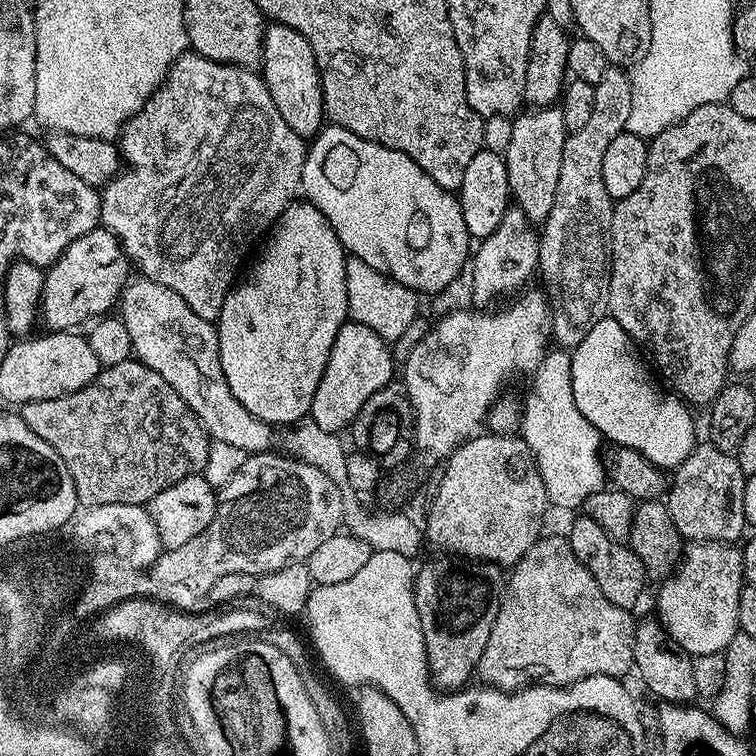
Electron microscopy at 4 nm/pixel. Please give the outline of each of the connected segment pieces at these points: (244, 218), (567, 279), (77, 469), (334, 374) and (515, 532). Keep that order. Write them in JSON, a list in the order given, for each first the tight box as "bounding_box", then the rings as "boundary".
[{"bounding_box":[99,50,306,322],"boundary":[[[189,50],[173,62],[168,71],[168,77],[160,83],[160,87],[153,96],[144,103],[142,110],[124,123],[118,137],[118,149],[123,163],[127,167],[116,179],[103,185],[102,191],[99,193],[100,224],[116,235],[129,261],[135,267],[136,264],[140,267],[139,275],[150,278],[154,282],[162,282],[162,286],[170,286],[170,290],[174,290],[174,294],[182,294],[186,306],[190,306],[190,310],[194,310],[194,314],[198,314],[198,318],[206,318],[213,322],[219,321],[222,302],[228,297],[229,290],[234,286],[234,281],[241,271],[240,263],[243,262],[248,247],[256,239],[259,241],[271,229],[272,223],[280,217],[282,210],[286,210],[286,206],[293,203],[301,191],[300,179],[306,155],[305,137],[294,134],[294,130],[290,130],[290,126],[286,126],[282,114],[278,114],[278,106],[274,106],[274,98],[270,98],[270,90],[253,69],[240,68],[237,64],[219,64]]]},{"bounding_box":[539,66,632,350],"boundary":[[[609,66],[594,90],[594,115],[582,130],[569,132],[562,150],[562,174],[558,174],[558,194],[554,210],[542,225],[539,275],[544,275],[543,291],[552,307],[552,340],[561,349],[571,350],[590,330],[609,315],[610,226],[614,202],[602,182],[602,157],[606,146],[626,131],[632,109],[632,77],[623,67]]]},{"bounding_box":[18,358,213,508],"boundary":[[[135,358],[101,367],[100,373],[86,386],[82,386],[82,390],[74,390],[74,394],[62,394],[62,398],[43,400],[42,402],[26,402],[19,405],[18,414],[26,422],[26,426],[30,426],[30,430],[34,430],[34,434],[38,434],[38,438],[42,438],[42,442],[46,442],[46,446],[50,446],[54,450],[54,454],[58,454],[58,458],[62,458],[62,462],[66,462],[66,470],[70,470],[70,478],[74,478],[77,501],[84,508],[109,505],[110,503],[132,503],[147,506],[154,498],[154,494],[162,494],[162,490],[166,490],[166,486],[174,486],[174,482],[182,482],[182,478],[187,476],[201,475],[208,465],[208,455],[213,447],[208,431],[202,426],[202,422],[194,414],[194,410],[190,410],[190,406],[186,406],[186,402],[182,402],[182,398],[170,386],[170,382],[166,382],[166,378],[162,378],[162,374],[150,370],[150,366],[146,366]]]},{"bounding_box":[311,322,394,433],"boundary":[[[345,322],[334,338],[322,382],[318,382],[318,390],[314,390],[311,423],[322,426],[322,430],[327,432],[343,433],[343,428],[345,431],[351,426],[358,410],[362,410],[366,398],[370,398],[370,394],[378,394],[378,390],[393,383],[392,362],[394,363],[394,353],[389,341],[378,338],[370,326]]]},{"bounding_box":[426,434,550,566],"boundary":[[[477,434],[465,440],[443,465],[442,484],[426,521],[426,540],[444,554],[467,556],[469,560],[488,560],[501,566],[515,566],[545,531],[544,515],[550,511],[550,503],[535,455],[527,442],[516,434],[487,435]]]}]

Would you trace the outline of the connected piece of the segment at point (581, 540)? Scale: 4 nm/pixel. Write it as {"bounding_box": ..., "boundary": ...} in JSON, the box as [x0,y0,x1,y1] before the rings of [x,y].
{"bounding_box":[566,514,646,609],"boundary":[[[583,514],[577,516],[572,529],[567,529],[566,535],[578,562],[582,562],[582,566],[586,566],[590,574],[594,574],[598,586],[602,586],[602,594],[606,594],[606,598],[610,598],[614,606],[635,609],[635,604],[644,592],[644,580],[646,581],[642,558],[638,558],[638,554],[634,554],[634,550],[627,543],[608,536],[606,530],[598,526],[598,522]]]}

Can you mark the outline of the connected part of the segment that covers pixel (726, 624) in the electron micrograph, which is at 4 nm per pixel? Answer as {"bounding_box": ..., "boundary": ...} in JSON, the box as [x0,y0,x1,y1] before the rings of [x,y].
{"bounding_box":[655,540,744,656],"boundary":[[[693,540],[683,545],[680,563],[659,585],[655,615],[689,656],[723,652],[740,631],[738,594],[744,586],[742,554],[735,543]]]}

